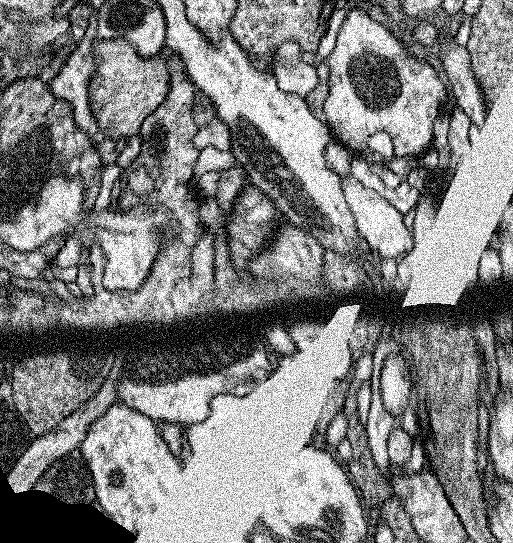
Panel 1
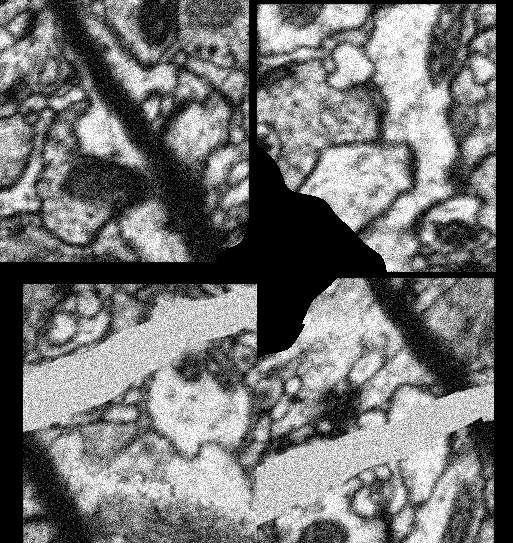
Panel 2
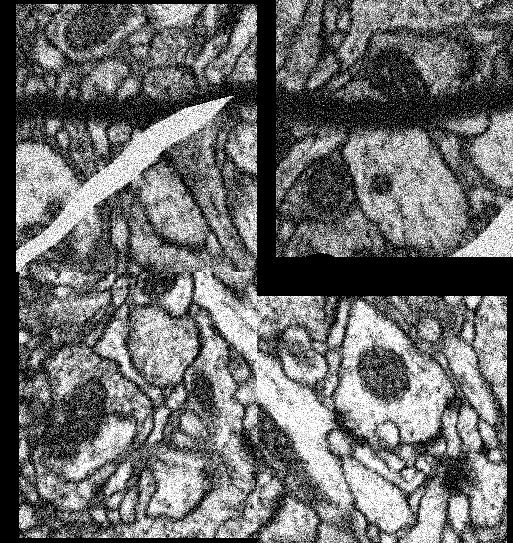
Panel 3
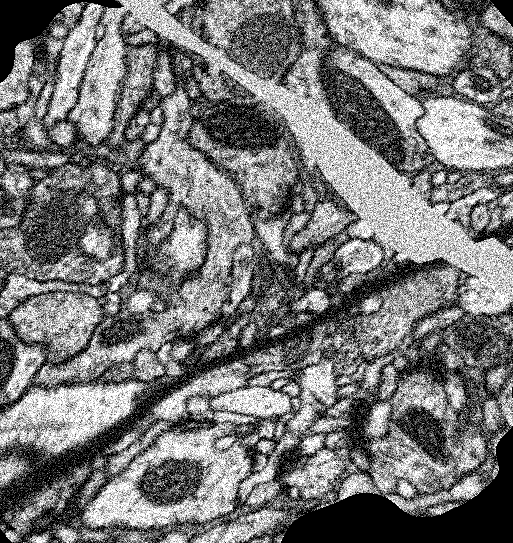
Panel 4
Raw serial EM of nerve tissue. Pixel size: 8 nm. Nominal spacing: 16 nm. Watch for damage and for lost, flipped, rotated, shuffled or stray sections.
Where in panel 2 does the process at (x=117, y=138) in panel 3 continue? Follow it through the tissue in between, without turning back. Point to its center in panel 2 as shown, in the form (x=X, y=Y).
(x=89, y=303)

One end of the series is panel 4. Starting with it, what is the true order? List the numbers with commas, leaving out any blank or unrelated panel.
4, 3, 1, 2

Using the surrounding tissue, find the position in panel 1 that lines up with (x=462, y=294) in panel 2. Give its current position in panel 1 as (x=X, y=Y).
(x=457, y=340)

